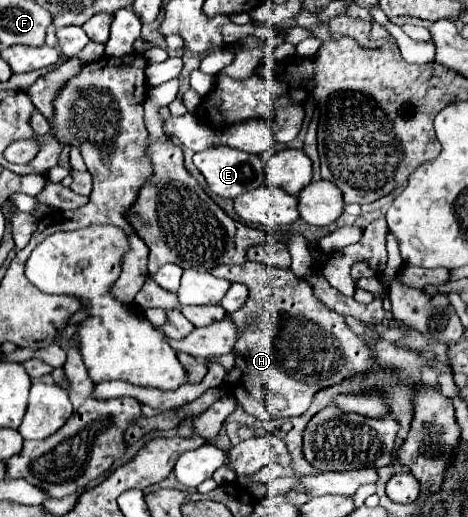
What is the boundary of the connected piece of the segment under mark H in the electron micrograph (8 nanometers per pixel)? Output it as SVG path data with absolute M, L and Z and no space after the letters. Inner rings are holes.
M247 260L239 266L221 264L213 270L213 276L241 282L249 288L249 302L239 312L229 314L229 318L245 320L243 328L247 328L247 332L241 334L235 344L239 356L235 370L225 378L225 386L237 392L235 398L245 412L259 420L267 420L267 410L265 404L257 400L265 400L263 396L267 394L281 394L287 400L281 418L299 416L309 408L317 390L363 374L373 366L371 350L363 338L349 330L345 316L323 306L323 302L313 296L311 286L295 276L293 270ZM265 388L269 388L269 392L265 392Z

